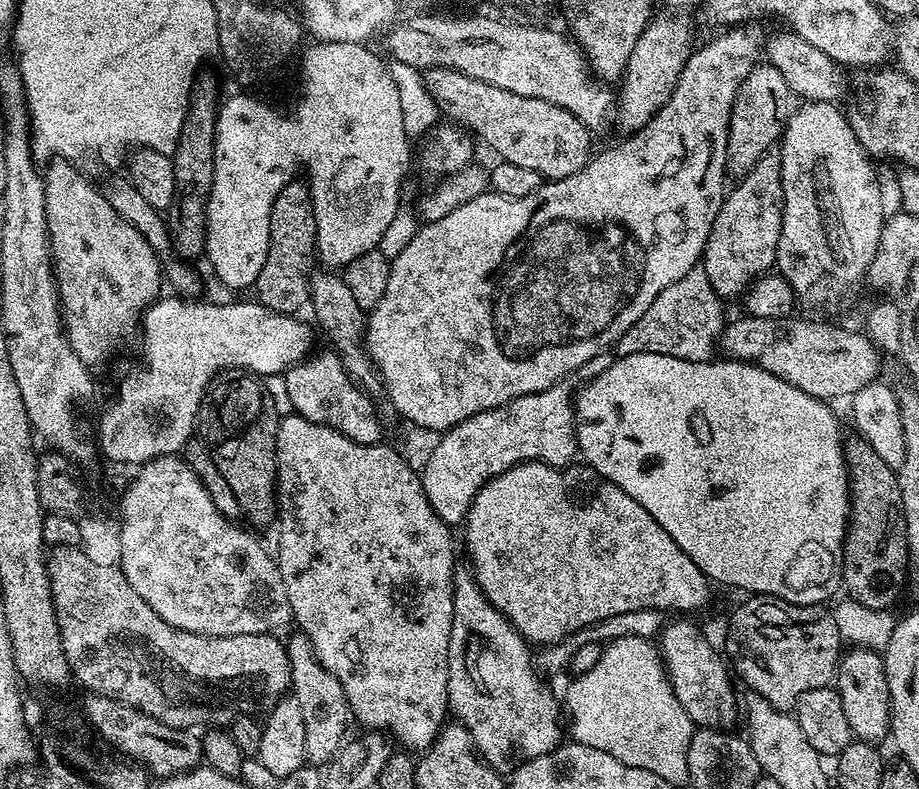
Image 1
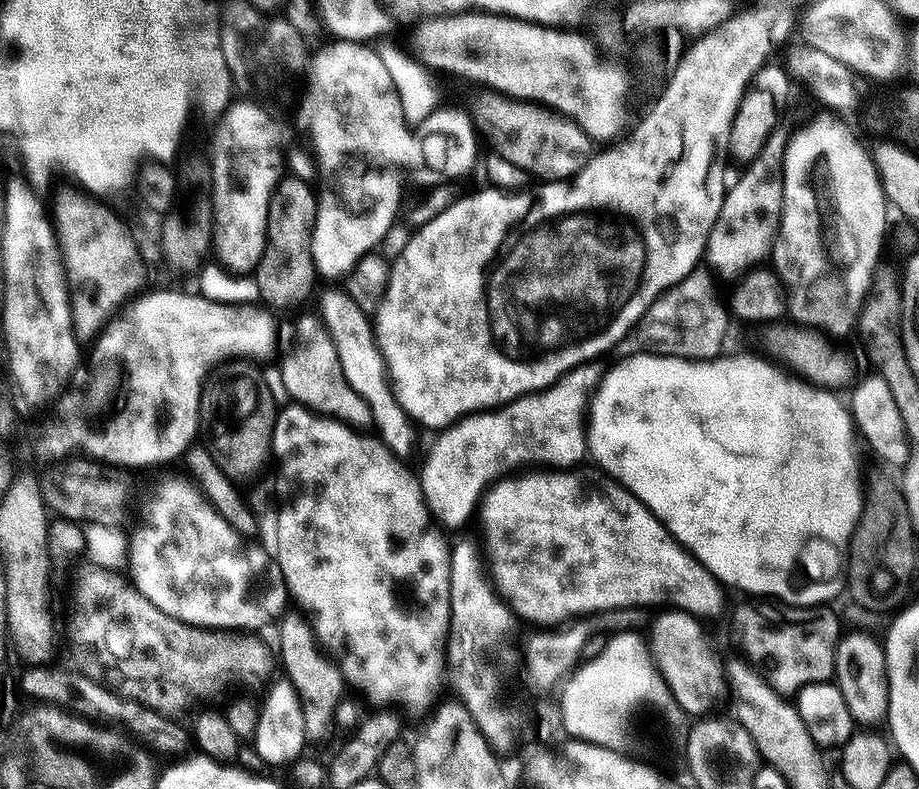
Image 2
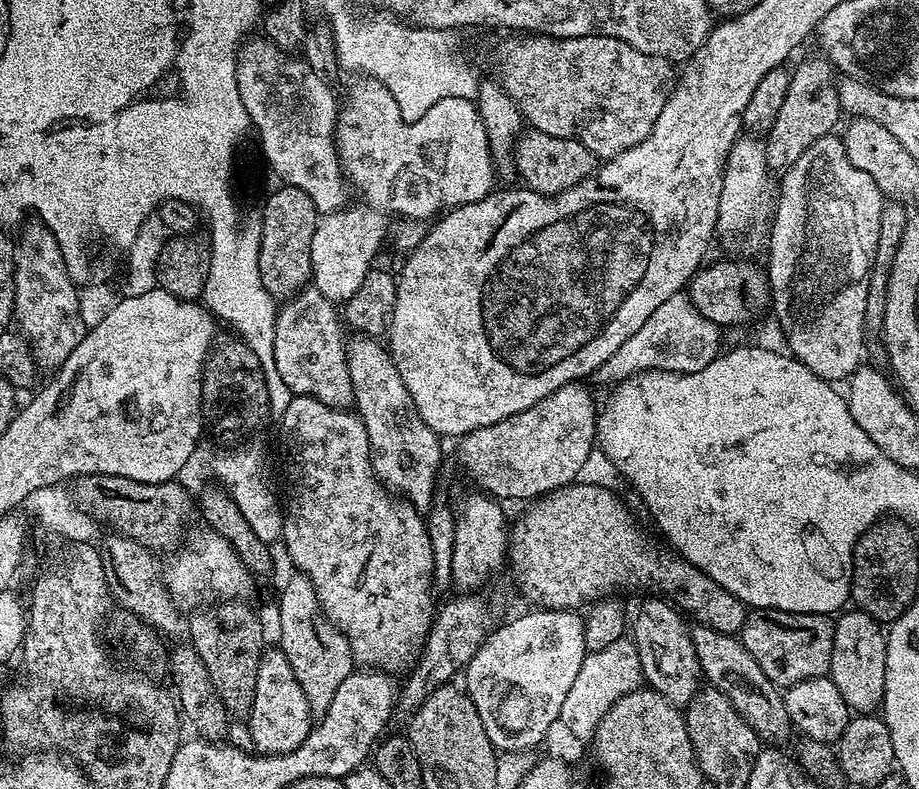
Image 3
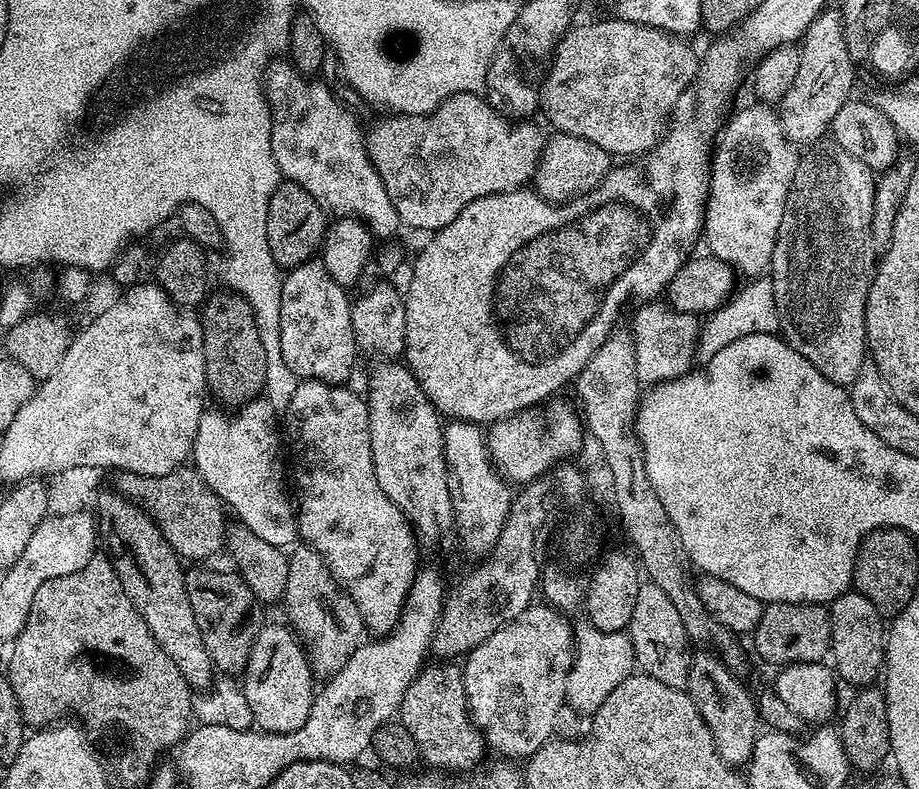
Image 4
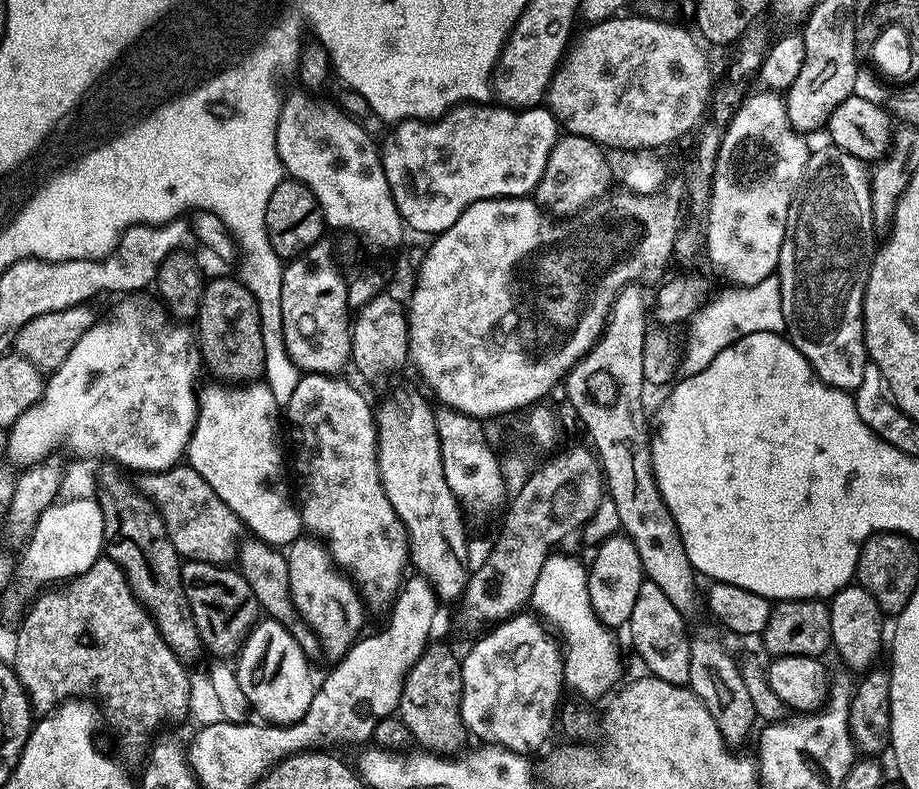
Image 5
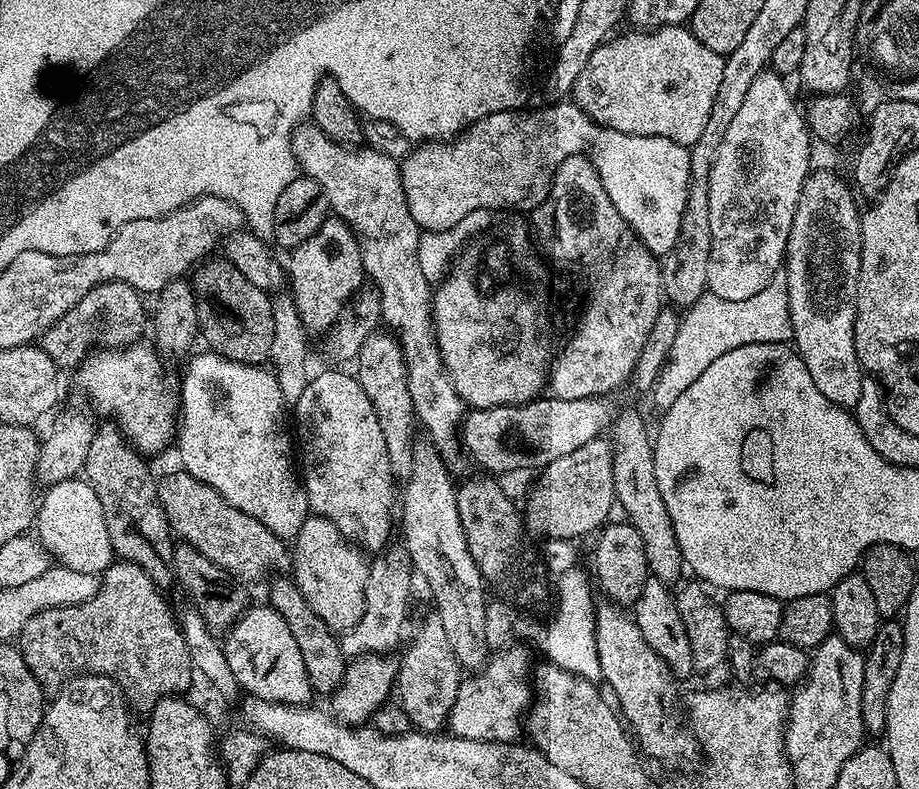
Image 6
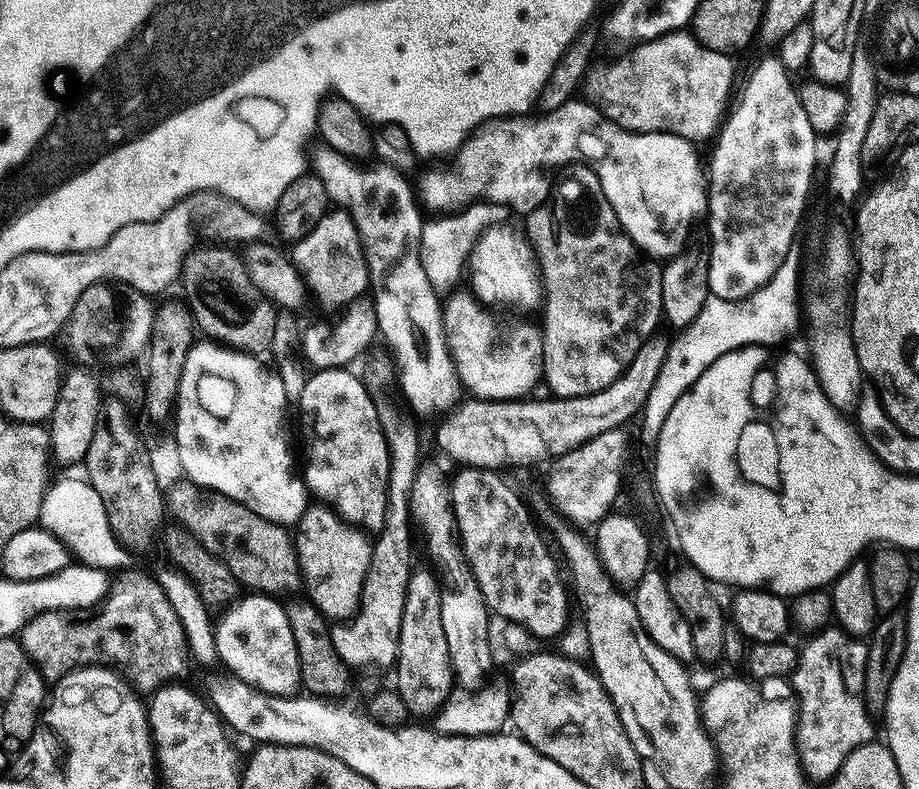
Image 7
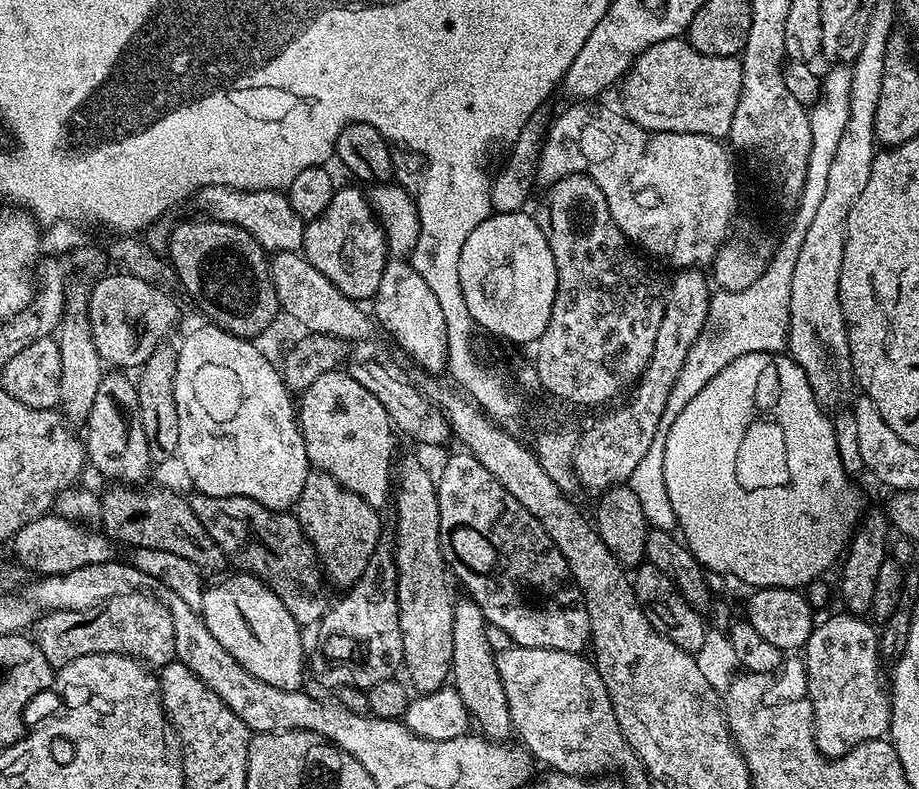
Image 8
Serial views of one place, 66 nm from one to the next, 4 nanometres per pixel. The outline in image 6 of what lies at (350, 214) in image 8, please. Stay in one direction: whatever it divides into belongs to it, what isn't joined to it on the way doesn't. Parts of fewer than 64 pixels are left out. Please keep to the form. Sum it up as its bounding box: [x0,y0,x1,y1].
[286,218,365,333]

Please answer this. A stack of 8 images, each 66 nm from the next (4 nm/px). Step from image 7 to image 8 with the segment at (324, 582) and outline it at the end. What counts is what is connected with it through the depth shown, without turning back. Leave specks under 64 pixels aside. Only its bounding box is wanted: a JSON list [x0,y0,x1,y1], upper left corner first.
[294,470,381,590]

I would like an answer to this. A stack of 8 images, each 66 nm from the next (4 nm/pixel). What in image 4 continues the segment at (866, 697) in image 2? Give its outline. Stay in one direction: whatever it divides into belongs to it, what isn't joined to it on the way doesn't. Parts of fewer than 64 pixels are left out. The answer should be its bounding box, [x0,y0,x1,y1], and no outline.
[830,590,886,686]

